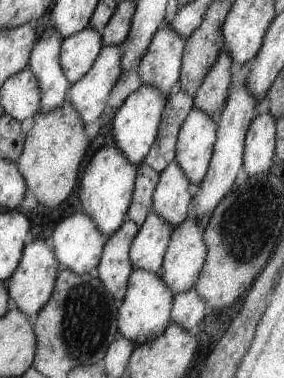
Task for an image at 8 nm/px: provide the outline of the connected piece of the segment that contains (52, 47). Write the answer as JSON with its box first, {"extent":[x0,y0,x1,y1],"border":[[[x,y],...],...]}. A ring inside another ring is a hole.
{"extent":[29,27,70,113],"border":[[[50,27],[42,32],[42,36],[40,36],[40,40],[36,42],[31,56],[31,65],[29,67],[35,72],[40,82],[41,91],[43,92],[40,113],[47,113],[58,108],[58,106],[64,102],[66,90],[68,90],[68,86],[70,86],[69,78],[65,74],[61,62],[61,48],[64,40],[66,40],[66,38],[63,37],[63,34],[57,28]]]}

